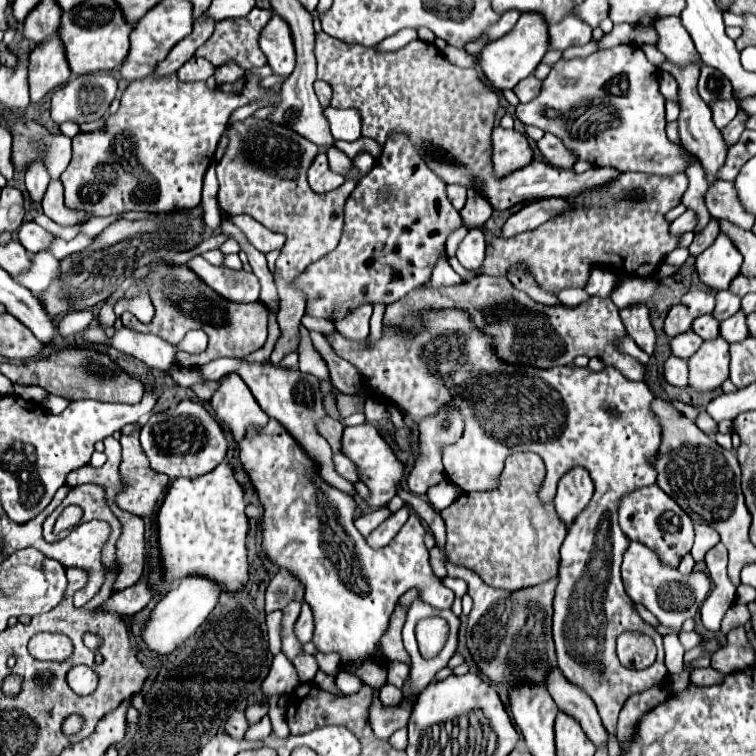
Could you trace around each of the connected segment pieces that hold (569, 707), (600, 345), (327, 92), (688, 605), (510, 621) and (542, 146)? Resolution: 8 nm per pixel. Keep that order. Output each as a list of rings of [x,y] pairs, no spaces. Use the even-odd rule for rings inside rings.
[[[553,669],[553,673],[549,673],[549,681],[545,681],[545,687],[557,703],[559,711],[573,715],[585,735],[595,743],[595,747],[607,743],[607,731],[593,705],[593,699],[581,687],[569,683],[559,669]]]
[[[477,275],[459,285],[443,287],[441,293],[431,287],[419,287],[413,293],[401,297],[385,311],[385,325],[401,325],[403,329],[417,329],[421,325],[421,309],[443,309],[443,307],[459,307],[471,313],[471,321],[495,337],[497,355],[507,363],[523,363],[533,367],[555,367],[569,365],[577,355],[599,357],[605,365],[617,367],[631,381],[643,381],[645,365],[635,357],[617,349],[617,341],[623,339],[625,327],[621,325],[619,309],[613,301],[601,301],[601,297],[589,297],[589,301],[567,307],[567,305],[541,305],[529,299],[527,293],[521,293],[511,285],[507,277],[489,277]],[[515,291],[515,295],[513,295]]]
[[[315,81],[315,93],[317,93],[317,99],[321,103],[321,107],[329,107],[331,103],[331,87],[325,83],[325,81]]]
[[[631,543],[629,549],[625,551],[621,575],[625,583],[625,593],[629,595],[629,599],[633,603],[645,605],[657,617],[659,625],[665,625],[671,629],[681,629],[685,619],[695,617],[697,609],[703,605],[711,589],[711,581],[705,571],[693,569],[689,575],[683,575],[679,573],[679,569],[663,565],[661,559],[651,549],[647,549],[647,545],[641,545],[641,543]]]
[[[447,561],[449,577],[467,581],[469,595],[473,599],[473,611],[467,625],[467,647],[479,665],[483,677],[503,683],[503,689],[519,681],[543,683],[545,673],[555,667],[555,647],[551,639],[551,615],[557,577],[545,585],[533,585],[531,589],[493,589],[485,585],[473,571],[461,569]]]
[[[545,133],[539,141],[537,147],[541,151],[541,155],[545,157],[545,161],[553,167],[561,167],[561,169],[571,169],[575,165],[575,157],[569,149],[565,149],[565,145],[561,143],[561,139],[557,141],[555,135]]]

